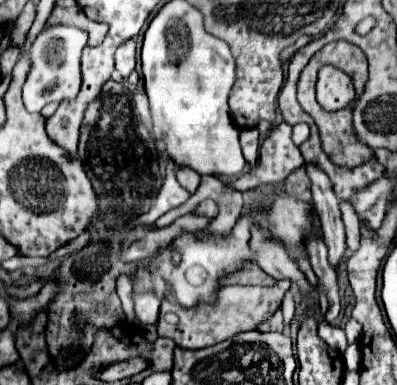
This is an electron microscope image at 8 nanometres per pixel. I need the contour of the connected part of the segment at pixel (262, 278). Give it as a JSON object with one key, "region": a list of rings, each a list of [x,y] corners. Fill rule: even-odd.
{"region":[[[244,262],[244,266],[240,270],[236,270],[236,274],[228,274],[224,278],[220,278],[220,286],[226,284],[258,284],[258,286],[274,286],[276,280],[270,278],[264,270],[260,270],[258,264],[254,262]]]}

